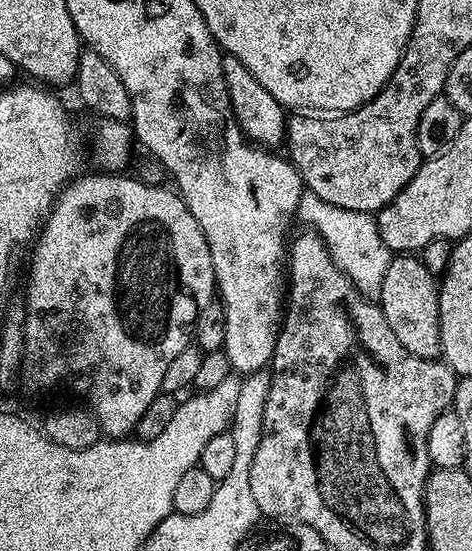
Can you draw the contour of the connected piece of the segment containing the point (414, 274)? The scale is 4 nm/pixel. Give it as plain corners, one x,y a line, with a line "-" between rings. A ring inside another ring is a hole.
412,253
397,254
390,261
390,269
386,269
386,277
382,277
382,289
378,296
378,306
386,317
386,325
398,342
414,357
423,359
440,359
440,314
438,301
440,289
437,276
426,269
423,258

